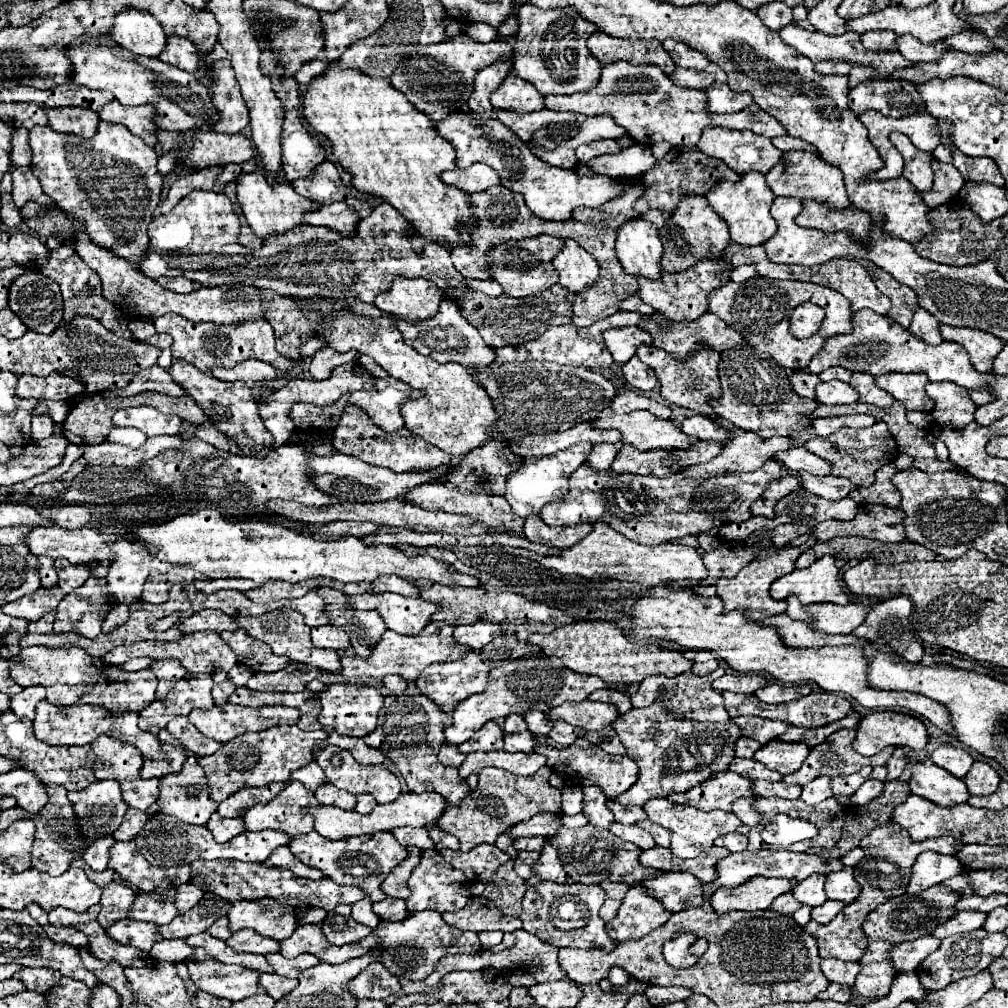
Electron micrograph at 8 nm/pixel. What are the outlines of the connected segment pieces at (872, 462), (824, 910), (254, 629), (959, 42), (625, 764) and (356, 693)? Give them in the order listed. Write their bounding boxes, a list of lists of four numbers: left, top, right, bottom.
[[804,422,898,486],[812,900,844,924],[236,608,342,674],[942,30,992,54],[534,742,638,798],[318,684,382,736]]

